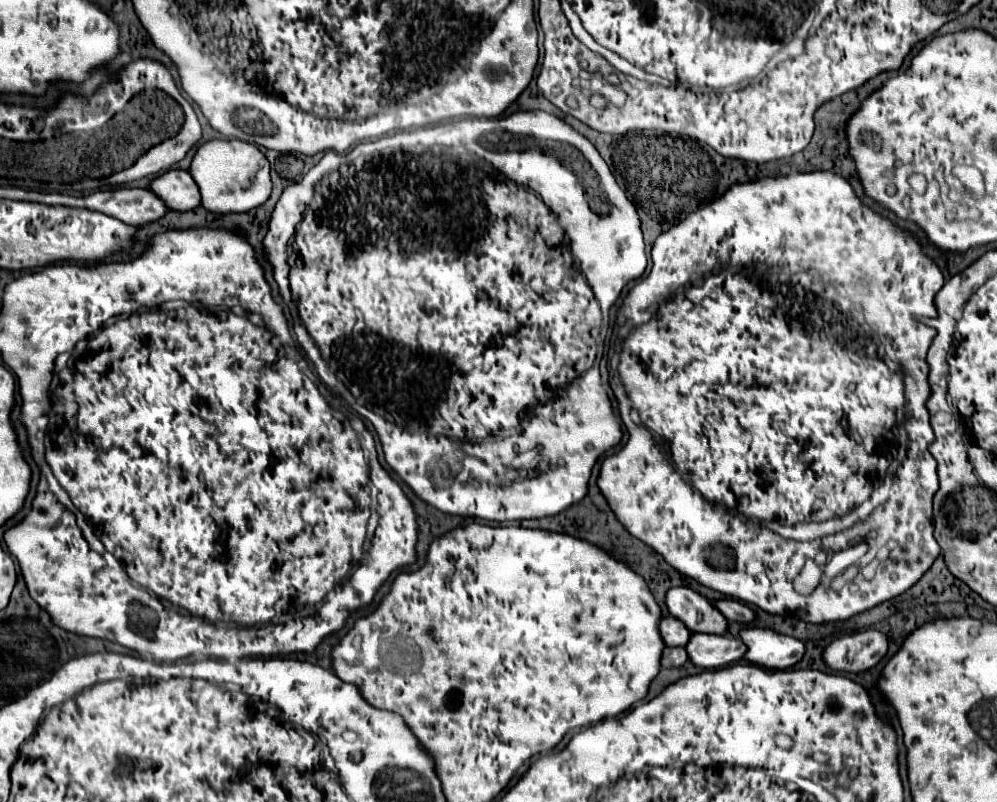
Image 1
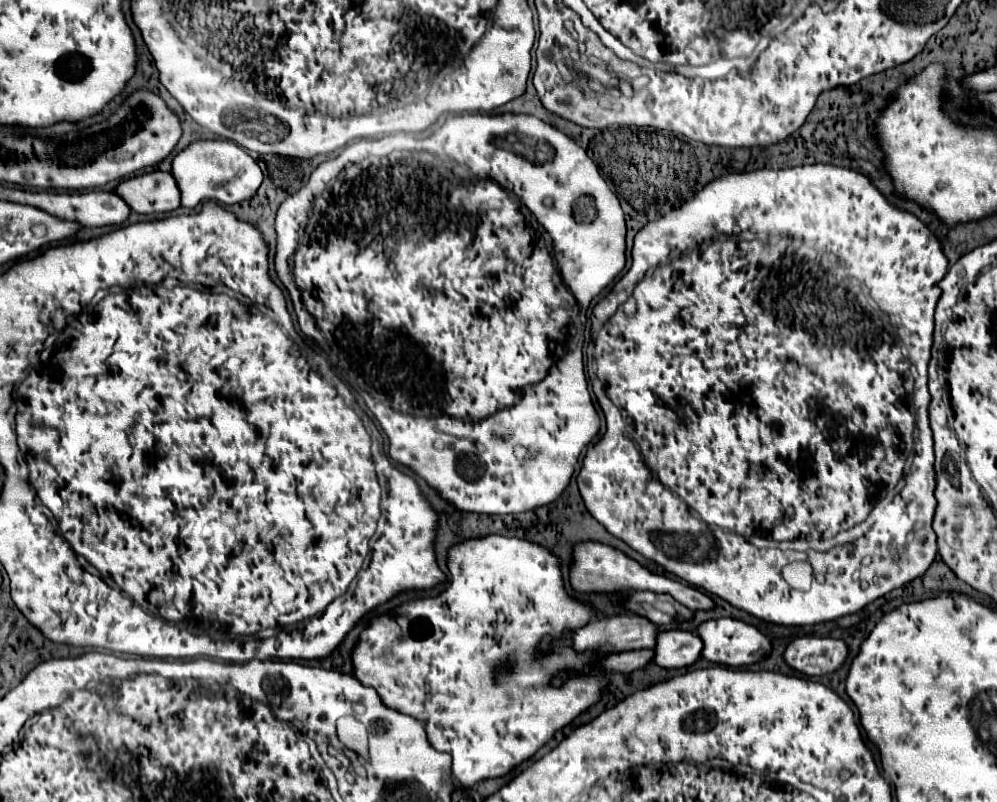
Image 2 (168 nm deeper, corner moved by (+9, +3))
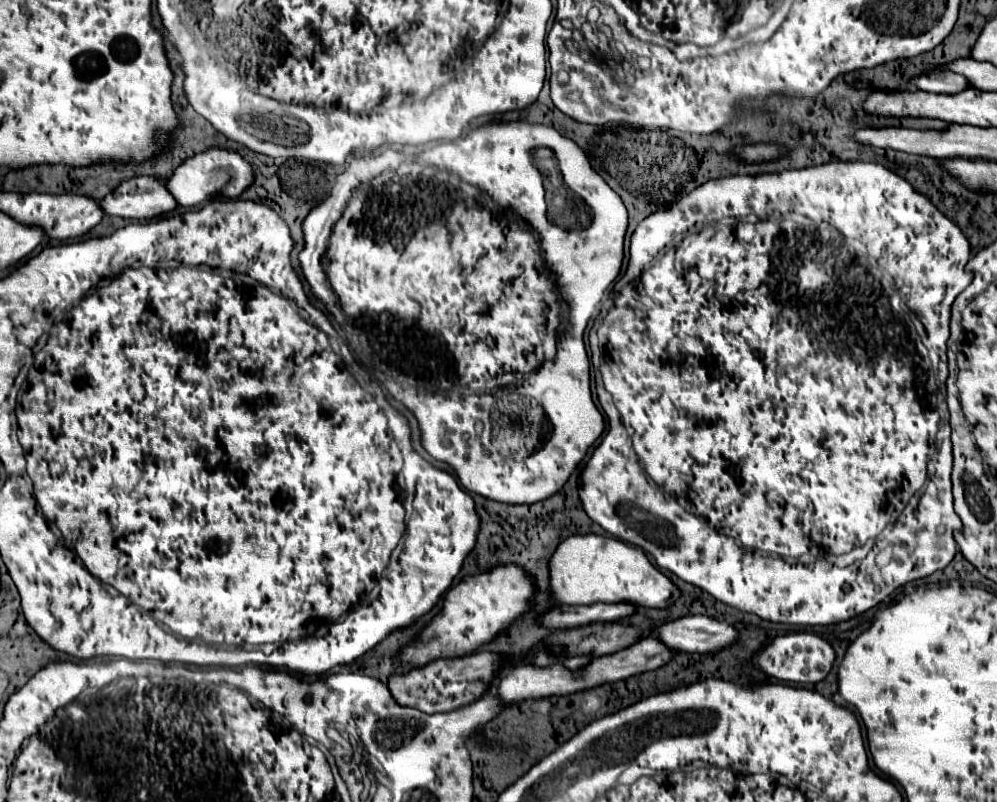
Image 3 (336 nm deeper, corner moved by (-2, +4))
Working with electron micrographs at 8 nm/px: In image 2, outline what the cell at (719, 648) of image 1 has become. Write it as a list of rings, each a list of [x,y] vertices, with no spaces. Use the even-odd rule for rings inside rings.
[[[667,630],[659,632],[655,638],[651,664],[661,668],[685,668],[701,658],[703,642],[693,632]]]

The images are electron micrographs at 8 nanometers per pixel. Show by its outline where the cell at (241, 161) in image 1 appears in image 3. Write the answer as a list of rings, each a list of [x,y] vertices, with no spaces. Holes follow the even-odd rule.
[[[212,147],[204,153],[188,157],[174,171],[174,175],[168,181],[168,187],[170,187],[170,193],[178,199],[178,203],[182,207],[196,207],[196,205],[200,205],[202,201],[206,201],[214,195],[222,195],[222,197],[228,197],[228,199],[240,197],[252,183],[254,183],[254,167],[252,167],[250,161],[246,161],[236,151]]]

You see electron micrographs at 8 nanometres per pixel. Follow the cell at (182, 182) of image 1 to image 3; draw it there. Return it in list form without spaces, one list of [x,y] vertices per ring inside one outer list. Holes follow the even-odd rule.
[[[134,177],[122,181],[100,203],[106,215],[124,219],[150,219],[178,207],[174,195],[166,187],[166,179],[160,177]]]

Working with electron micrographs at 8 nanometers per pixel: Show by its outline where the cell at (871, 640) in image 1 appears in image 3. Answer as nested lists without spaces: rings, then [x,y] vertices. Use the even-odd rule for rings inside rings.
[[[810,632],[790,633],[786,637],[776,637],[762,653],[754,657],[754,665],[762,667],[768,675],[790,681],[790,683],[818,683],[822,681],[836,661],[834,647],[821,636]]]

